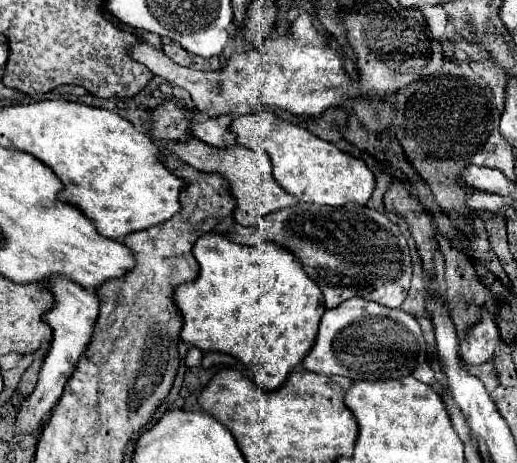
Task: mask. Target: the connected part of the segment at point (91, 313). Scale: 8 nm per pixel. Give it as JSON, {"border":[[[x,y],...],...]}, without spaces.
{"border":[[[57,276],[51,282],[51,292],[55,298],[55,306],[53,310],[49,310],[47,314],[43,314],[43,320],[53,328],[53,340],[51,340],[51,350],[43,362],[43,368],[39,372],[39,382],[33,390],[33,394],[25,400],[19,418],[17,418],[17,430],[19,432],[31,432],[33,428],[37,428],[41,424],[41,420],[47,418],[47,414],[51,412],[51,408],[59,402],[61,394],[63,394],[63,386],[67,384],[69,376],[75,372],[79,358],[85,354],[85,348],[91,342],[93,336],[93,326],[97,322],[99,316],[99,298],[93,292],[85,292],[85,288],[71,284],[69,280]]]}

